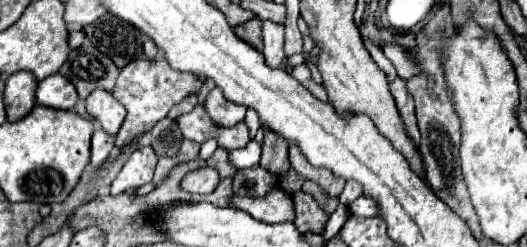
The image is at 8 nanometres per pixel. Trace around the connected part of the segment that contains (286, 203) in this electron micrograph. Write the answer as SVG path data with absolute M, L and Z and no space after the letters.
M272 188L266 196L262 198L234 198L234 206L246 210L248 214L252 214L258 220L266 220L266 222L292 222L294 218L294 210L292 210L292 202L290 196L286 192L282 192L280 188Z

